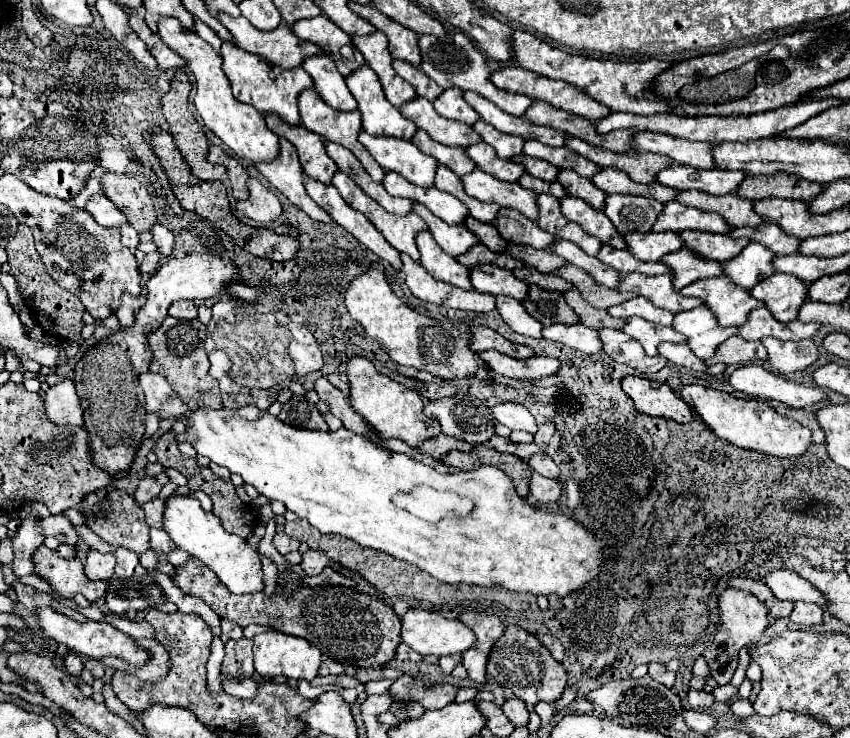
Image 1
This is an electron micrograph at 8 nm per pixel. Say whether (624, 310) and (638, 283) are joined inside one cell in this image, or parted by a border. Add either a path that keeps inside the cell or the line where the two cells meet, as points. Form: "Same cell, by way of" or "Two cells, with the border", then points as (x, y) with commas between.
Two cells, with the border (636, 295), (647, 297), (649, 300), (651, 300), (651, 302), (653, 302), (655, 306), (674, 312), (676, 315)

